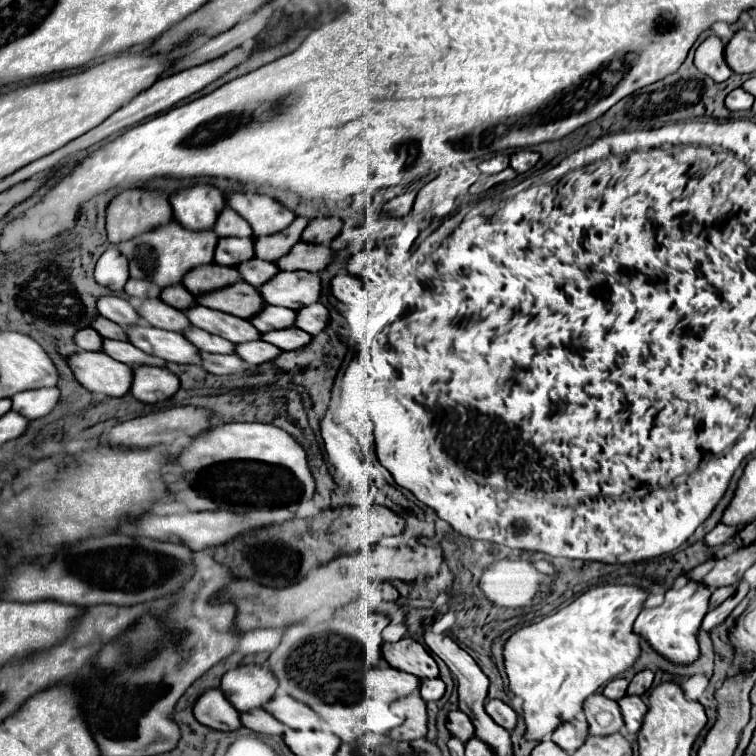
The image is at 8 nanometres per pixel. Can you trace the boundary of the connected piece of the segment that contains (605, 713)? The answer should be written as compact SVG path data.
M593 694L593 698L587 698L583 708L591 736L607 736L619 732L619 728L623 726L623 718L617 702L605 698L603 694Z

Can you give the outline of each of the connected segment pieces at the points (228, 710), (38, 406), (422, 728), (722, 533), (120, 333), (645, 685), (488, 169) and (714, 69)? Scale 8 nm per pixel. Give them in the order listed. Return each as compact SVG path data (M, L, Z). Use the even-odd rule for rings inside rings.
M217 688L203 692L195 700L195 704L193 704L193 716L203 726L213 728L213 730L233 732L233 730L241 728L239 712L233 708L233 704Z
M37 388L37 390L25 390L13 394L13 410L25 416L27 420L41 418L53 410L57 404L57 388Z
M409 694L397 700L393 706L405 718L401 726L389 730L393 740L417 740L427 734L427 710L425 700L421 700L419 694Z
M717 524L711 532L707 532L707 536L703 538L703 542L709 546L709 548L715 548L715 546L721 546L725 542L729 542L735 532L739 532L741 526L725 526L725 524Z
M95 316L95 320L91 322L91 328L93 328L93 330L97 330L97 332L99 332L103 338L127 340L125 330L123 330L119 324L115 324L115 322L111 322L111 320L103 318L103 316Z
M643 670L643 672L637 672L627 688L627 694L645 694L649 688L651 688L651 682L653 682L653 672L651 670Z
M495 154L493 158L481 162L479 164L479 170L481 170L481 174L489 176L489 174L497 174L497 172L505 170L507 166L509 166L509 156L507 154Z
M709 36L695 50L695 66L703 74L709 74L715 82L723 82L731 76L731 68L725 62L723 48L725 46L717 36Z

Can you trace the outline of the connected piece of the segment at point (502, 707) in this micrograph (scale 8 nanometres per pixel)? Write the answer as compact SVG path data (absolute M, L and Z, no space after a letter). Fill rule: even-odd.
M487 700L485 702L485 712L505 730L513 730L517 724L517 714L513 712L511 706L507 706L501 700Z

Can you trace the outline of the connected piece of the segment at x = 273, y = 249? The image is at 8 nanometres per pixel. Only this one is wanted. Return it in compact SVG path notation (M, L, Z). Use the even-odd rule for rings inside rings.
M297 216L285 230L271 234L271 236L255 236L253 238L253 250L255 258L275 262L277 258L285 256L295 242L301 240L301 230L307 226L307 218Z

